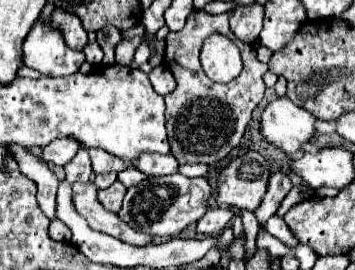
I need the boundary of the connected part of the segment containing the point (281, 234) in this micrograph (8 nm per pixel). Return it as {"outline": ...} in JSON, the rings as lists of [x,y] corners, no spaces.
{"outline":[[[273,215],[267,223],[265,223],[265,227],[263,227],[269,235],[273,235],[273,237],[277,237],[277,239],[281,239],[285,245],[289,245],[289,247],[295,247],[299,241],[297,239],[293,239],[291,235],[289,235],[289,227],[285,225],[285,221],[283,219],[279,219],[277,215]]]}

